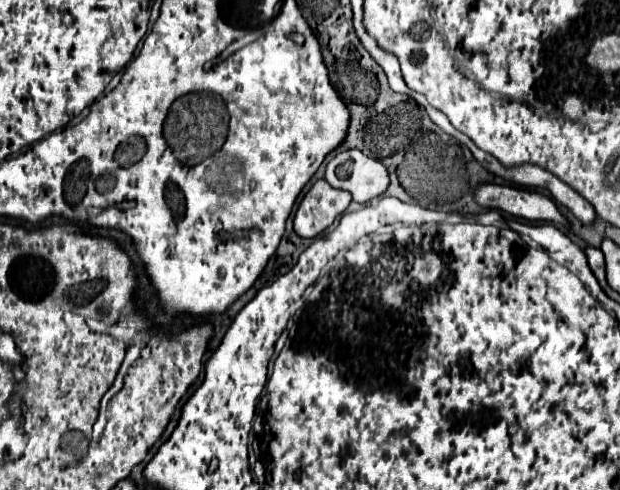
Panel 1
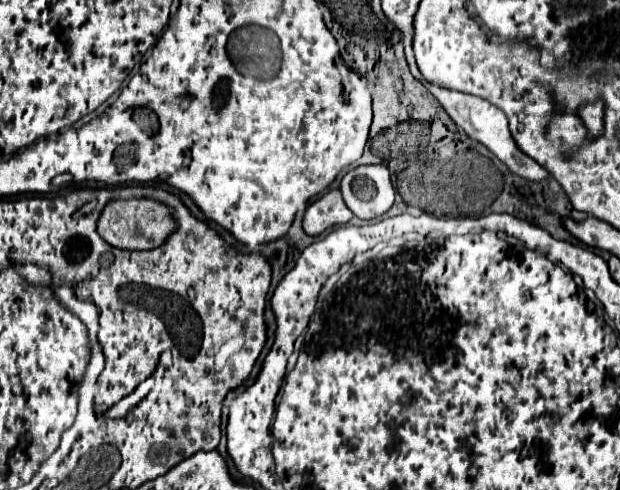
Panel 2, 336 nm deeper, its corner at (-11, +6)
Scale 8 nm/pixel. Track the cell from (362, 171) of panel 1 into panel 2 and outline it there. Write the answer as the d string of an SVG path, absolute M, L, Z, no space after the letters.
M360 165L348 171L340 185L346 207L362 221L382 217L392 205L396 191L384 165Z

